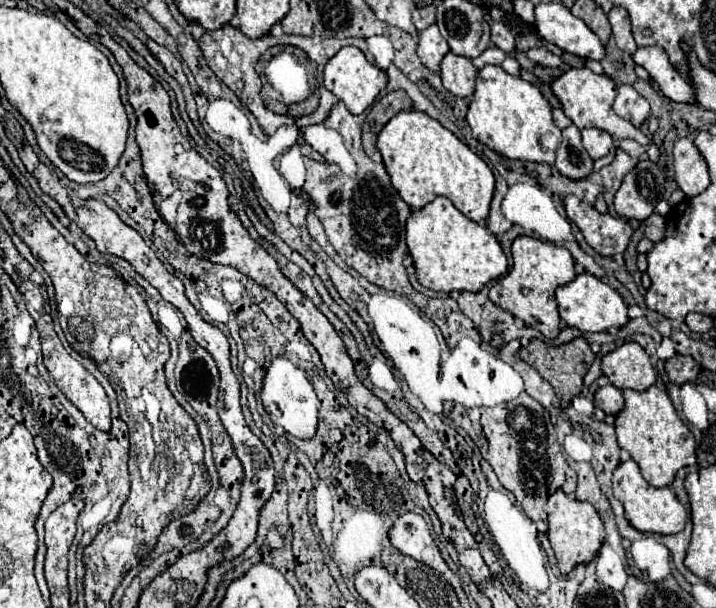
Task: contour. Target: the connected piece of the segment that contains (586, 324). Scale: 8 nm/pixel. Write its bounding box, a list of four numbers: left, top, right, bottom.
[555,273,629,333]

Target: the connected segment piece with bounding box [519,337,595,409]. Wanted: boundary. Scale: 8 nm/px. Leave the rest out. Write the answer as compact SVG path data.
M579 337L579 339L575 339L575 341L567 343L567 345L559 345L559 347L535 339L527 347L521 347L519 349L519 357L525 363L529 363L531 367L535 367L539 371L539 375L545 381L551 383L551 387L555 389L555 395L557 395L557 399L561 403L561 409L567 409L571 405L571 399L577 397L581 393L581 389L583 389L583 375L593 365L595 353L591 351L589 343L583 337Z

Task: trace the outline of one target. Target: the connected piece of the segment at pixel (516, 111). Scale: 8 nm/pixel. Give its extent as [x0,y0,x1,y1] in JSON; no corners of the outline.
[467,65,561,165]

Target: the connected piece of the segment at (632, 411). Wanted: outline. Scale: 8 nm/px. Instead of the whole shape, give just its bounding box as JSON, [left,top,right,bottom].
[615,387,695,487]

